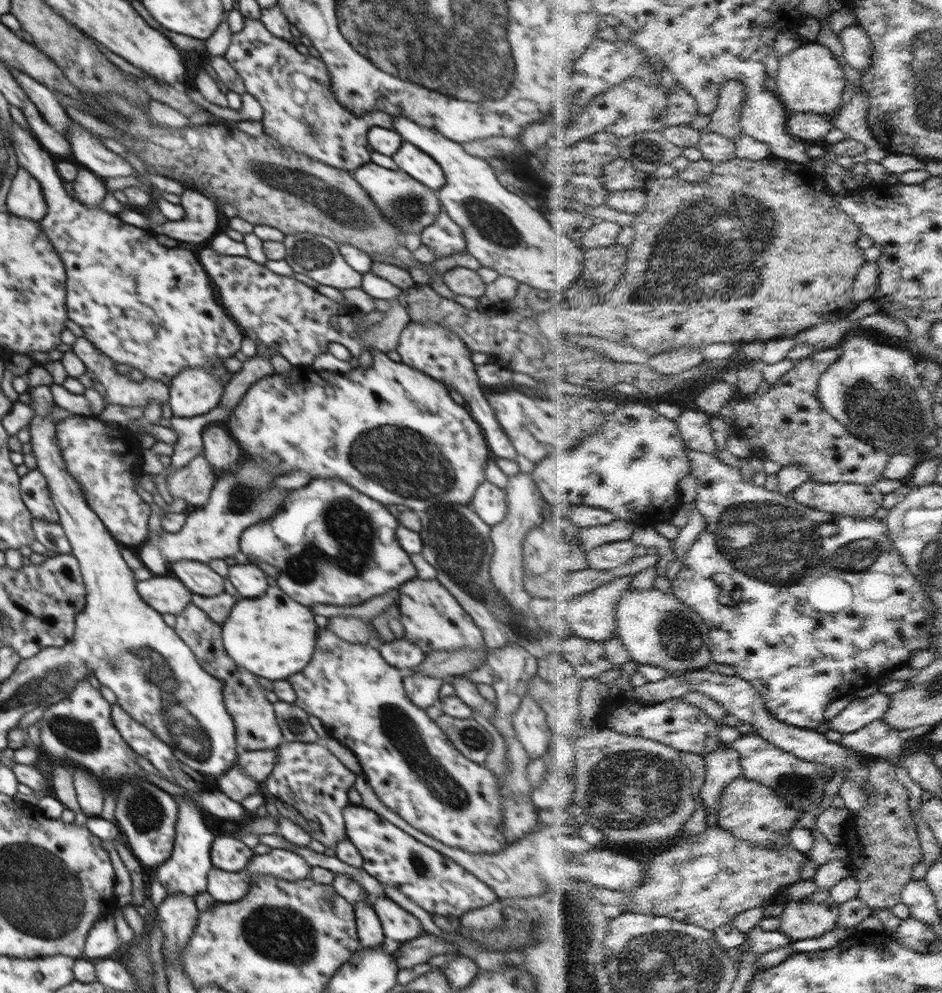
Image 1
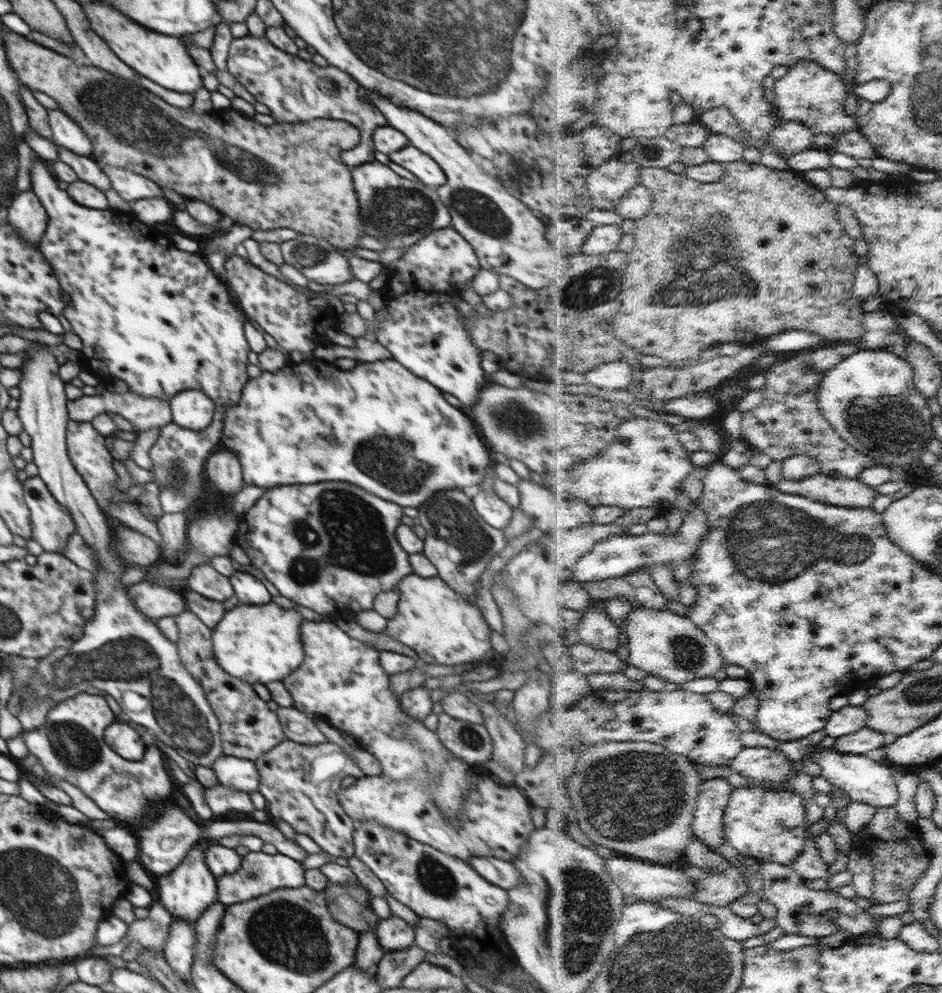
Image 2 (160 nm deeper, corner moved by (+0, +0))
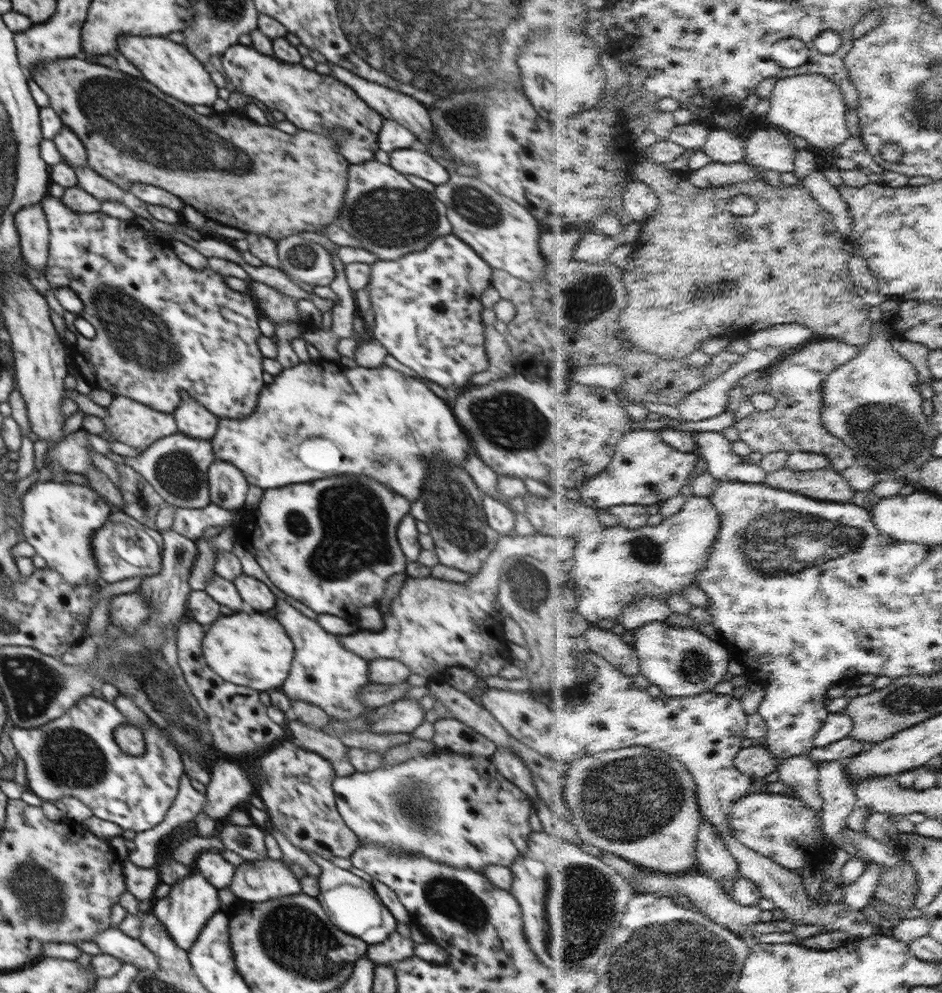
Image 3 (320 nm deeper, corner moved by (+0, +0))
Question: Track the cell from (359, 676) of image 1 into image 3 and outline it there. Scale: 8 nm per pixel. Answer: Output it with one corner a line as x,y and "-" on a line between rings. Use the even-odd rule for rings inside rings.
277,598
275,607
276,620
284,626
284,630
288,632
288,636
292,638
293,645
295,646
294,660
292,661
290,674
288,674
288,678
284,681
280,690
293,701
306,701
319,706
330,718
337,721
350,721
360,715
371,713
375,708
364,706
359,700
359,690
371,682
369,680
369,661
358,654
354,654
351,650
346,650
339,643
340,635
324,630
318,622
304,616
304,614
290,605
285,599

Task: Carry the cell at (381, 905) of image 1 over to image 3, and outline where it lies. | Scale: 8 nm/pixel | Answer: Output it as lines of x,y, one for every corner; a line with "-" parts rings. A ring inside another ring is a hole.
396,930
388,935
384,942
370,944
367,948
367,956
376,965
391,964
396,961
404,961
414,957
416,942
411,938
402,937

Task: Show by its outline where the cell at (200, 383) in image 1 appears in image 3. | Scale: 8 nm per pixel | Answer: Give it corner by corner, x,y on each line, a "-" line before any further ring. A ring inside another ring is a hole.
189,396
182,397
173,417
179,433
190,439
208,442
214,437
219,423
217,416

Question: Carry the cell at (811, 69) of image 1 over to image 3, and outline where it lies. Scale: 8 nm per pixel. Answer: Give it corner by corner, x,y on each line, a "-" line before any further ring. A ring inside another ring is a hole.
806,73
778,79
767,120
775,127
807,139
814,150
839,149
851,136
847,95
828,75

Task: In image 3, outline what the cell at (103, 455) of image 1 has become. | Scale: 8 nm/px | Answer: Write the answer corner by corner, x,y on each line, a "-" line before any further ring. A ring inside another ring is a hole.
80,428
74,433
62,438
62,442
55,449
47,453
47,458
59,464
64,470
85,474
90,465
93,465
90,458
91,443
88,432

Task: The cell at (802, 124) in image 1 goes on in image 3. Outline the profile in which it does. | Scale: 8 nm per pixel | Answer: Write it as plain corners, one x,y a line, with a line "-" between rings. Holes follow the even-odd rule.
773,126
771,129
758,129
747,139
745,162
762,166
780,173
799,174
797,158
800,151
792,143
793,134

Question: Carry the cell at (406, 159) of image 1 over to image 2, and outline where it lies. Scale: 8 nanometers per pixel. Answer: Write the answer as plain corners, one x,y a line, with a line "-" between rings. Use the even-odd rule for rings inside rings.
406,146
404,150
399,150
388,156
392,162
400,164
402,168
409,170
425,185
440,186
447,181
445,172
438,166
438,163
424,154
414,146

